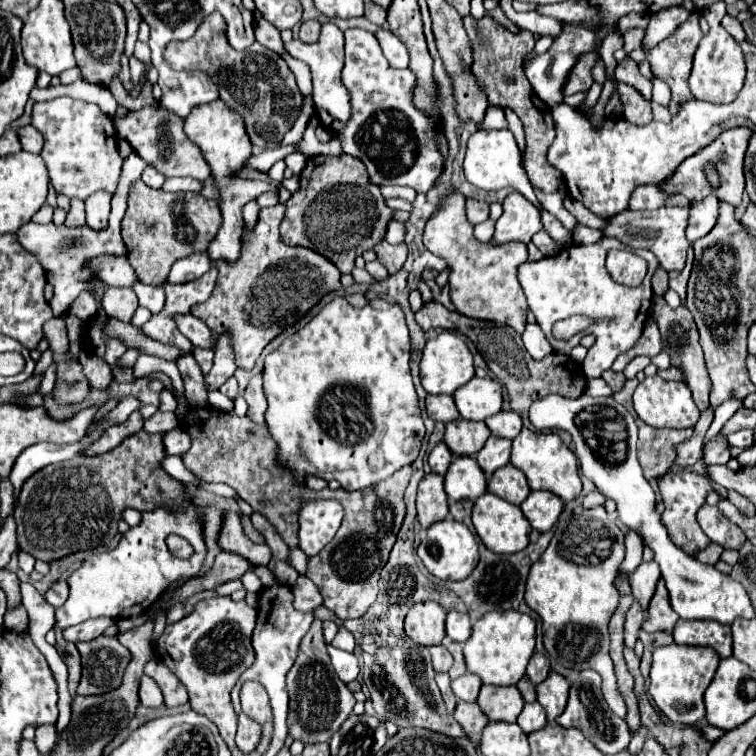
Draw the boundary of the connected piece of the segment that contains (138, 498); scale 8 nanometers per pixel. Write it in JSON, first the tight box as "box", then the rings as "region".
{"box":[13,429,189,561],"region":[[[143,429],[131,437],[125,437],[115,449],[107,451],[107,453],[101,453],[101,455],[95,455],[95,457],[77,457],[77,459],[71,459],[71,461],[63,461],[63,463],[53,463],[53,465],[47,465],[43,469],[39,469],[37,473],[33,473],[21,487],[21,493],[19,493],[19,503],[13,511],[13,519],[17,523],[17,545],[21,551],[27,551],[31,553],[35,559],[41,559],[41,561],[55,561],[55,559],[61,559],[69,553],[75,553],[75,551],[85,551],[85,549],[93,549],[93,547],[101,547],[101,545],[107,545],[113,541],[113,537],[117,535],[117,521],[121,519],[121,511],[125,507],[131,507],[131,509],[137,509],[137,511],[151,511],[153,507],[159,507],[159,505],[177,505],[185,499],[189,499],[187,495],[183,495],[183,487],[179,481],[171,479],[163,469],[161,469],[161,459],[165,457],[165,451],[163,451],[163,443],[161,443],[163,435],[149,435],[145,433]]]}

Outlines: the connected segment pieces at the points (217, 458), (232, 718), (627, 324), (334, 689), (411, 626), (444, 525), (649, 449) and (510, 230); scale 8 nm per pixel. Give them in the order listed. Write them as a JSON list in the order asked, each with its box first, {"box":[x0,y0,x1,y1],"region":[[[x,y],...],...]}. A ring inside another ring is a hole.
[{"box":[179,405,325,547],"region":[[[205,405],[205,407],[199,407],[199,409],[189,409],[187,411],[187,415],[181,419],[181,423],[179,423],[179,427],[183,429],[183,431],[187,431],[189,433],[189,437],[191,437],[191,449],[185,453],[185,455],[181,455],[181,461],[183,461],[183,465],[197,477],[197,479],[201,479],[201,481],[205,481],[205,483],[225,483],[225,485],[229,485],[229,487],[233,487],[237,493],[239,493],[239,497],[241,499],[245,499],[251,507],[253,507],[253,511],[257,511],[257,513],[261,513],[265,519],[268,519],[272,525],[276,528],[277,533],[281,535],[281,539],[289,545],[289,547],[299,547],[299,511],[303,504],[308,502],[310,499],[318,499],[318,496],[321,498],[320,494],[325,495],[325,493],[315,492],[310,489],[306,484],[303,487],[297,483],[294,479],[289,479],[289,475],[285,475],[285,471],[281,471],[281,467],[277,467],[277,463],[273,463],[273,459],[275,459],[275,445],[273,445],[273,439],[271,439],[271,435],[269,435],[269,431],[267,431],[267,425],[257,425],[257,423],[253,423],[253,421],[249,421],[247,417],[235,417],[235,415],[229,415],[229,413],[223,413],[223,411],[219,411],[219,409],[215,409],[215,407],[211,407],[211,405]]]},{"box":[155,597,257,745],"region":[[[213,597],[213,599],[203,599],[195,605],[193,613],[187,615],[185,619],[167,625],[163,635],[157,639],[155,643],[155,653],[157,657],[181,679],[181,683],[187,687],[189,691],[189,699],[191,699],[191,709],[205,715],[207,719],[211,719],[217,727],[221,737],[229,737],[235,745],[235,731],[237,731],[237,715],[233,709],[229,693],[231,687],[237,683],[239,675],[251,667],[251,663],[255,661],[255,651],[251,645],[251,633],[255,629],[255,619],[257,619],[257,611],[251,609],[245,601],[233,601],[231,597]]]},{"box":[519,237,659,377],"region":[[[602,237],[599,241],[589,245],[571,245],[567,249],[561,249],[553,257],[543,257],[539,261],[527,261],[525,265],[519,267],[519,283],[527,295],[527,303],[531,313],[537,317],[539,327],[543,329],[547,341],[551,343],[553,351],[569,355],[573,347],[577,347],[579,339],[587,333],[593,333],[597,337],[595,345],[587,351],[585,357],[585,375],[587,377],[601,377],[603,371],[611,369],[619,353],[629,351],[643,333],[643,325],[647,321],[649,309],[651,309],[651,299],[653,299],[653,289],[651,289],[651,277],[655,275],[659,261],[657,257],[648,249],[643,249],[637,253],[649,263],[649,271],[641,287],[629,289],[611,283],[611,277],[605,269],[605,257],[607,251],[622,249],[622,243],[613,238]],[[569,315],[587,315],[593,319],[593,323],[571,337],[569,341],[557,341],[551,333],[551,325],[559,319],[565,319]]]},{"box":[287,621,355,745],"region":[[[313,621],[311,629],[307,631],[307,635],[299,645],[299,655],[291,671],[287,673],[287,693],[289,693],[289,717],[287,717],[289,737],[303,741],[305,745],[327,743],[353,711],[355,697],[347,689],[347,685],[341,679],[337,679],[329,663],[321,621]]]},{"box":[405,601,447,647],"region":[[[435,601],[413,605],[405,617],[407,637],[423,647],[441,645],[445,639],[445,615],[447,611]]]},{"box":[417,519,479,581],"region":[[[443,519],[443,521],[433,523],[425,533],[425,539],[419,543],[417,555],[421,557],[425,569],[441,581],[461,581],[469,577],[469,573],[473,571],[479,559],[477,541],[473,533],[455,519]]]},{"box":[633,413,693,479],"region":[[[633,413],[637,427],[639,427],[639,441],[637,441],[637,457],[643,467],[645,479],[659,479],[675,463],[675,447],[687,441],[693,435],[693,429],[657,429],[647,425]]]},{"box":[495,193,543,243],"region":[[[511,193],[503,201],[503,215],[495,225],[495,243],[521,241],[529,243],[531,237],[543,229],[539,209],[521,193]]]}]

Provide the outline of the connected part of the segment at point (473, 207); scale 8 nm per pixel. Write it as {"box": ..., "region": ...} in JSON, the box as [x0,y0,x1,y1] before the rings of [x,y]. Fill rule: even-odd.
{"box":[467,199,489,225],"region":[[[467,199],[467,219],[477,225],[489,219],[489,203],[477,201],[477,199]]]}

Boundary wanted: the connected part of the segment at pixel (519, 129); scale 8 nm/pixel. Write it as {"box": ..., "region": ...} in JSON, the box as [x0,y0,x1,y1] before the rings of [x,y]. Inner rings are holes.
{"box":[503,109,525,151],"region":[[[503,109],[505,111],[505,117],[507,117],[507,121],[509,121],[509,131],[515,135],[515,139],[517,139],[517,143],[519,143],[519,147],[521,147],[521,151],[523,151],[523,145],[525,145],[525,137],[523,137],[523,125],[521,125],[521,121],[519,121],[519,117],[511,111],[511,109]]]}

